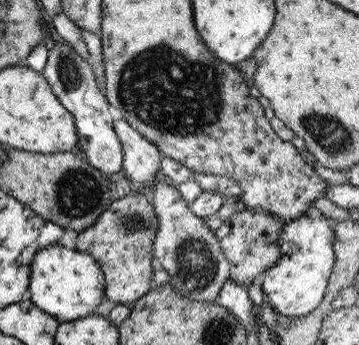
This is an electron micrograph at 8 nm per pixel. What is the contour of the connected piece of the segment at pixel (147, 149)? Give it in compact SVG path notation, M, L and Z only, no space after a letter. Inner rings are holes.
M114 120L112 129L120 142L123 160L121 174L130 183L145 189L160 177L160 152L123 120Z

